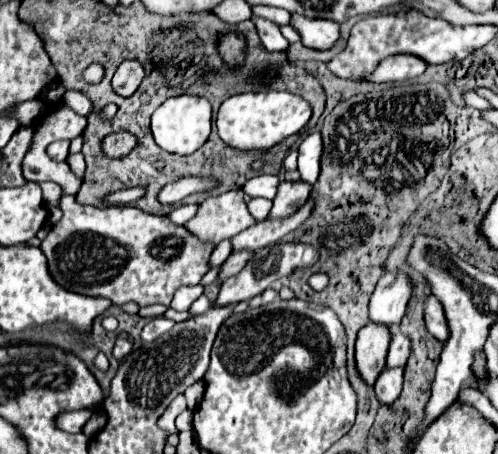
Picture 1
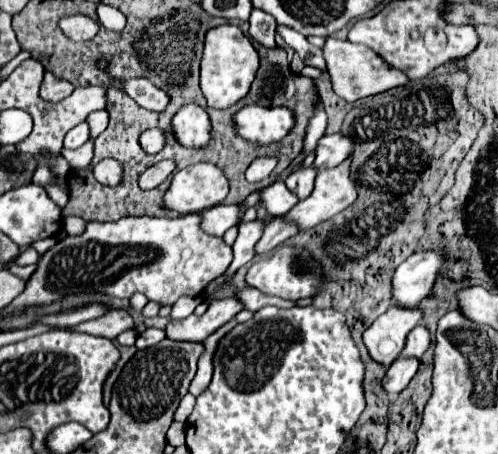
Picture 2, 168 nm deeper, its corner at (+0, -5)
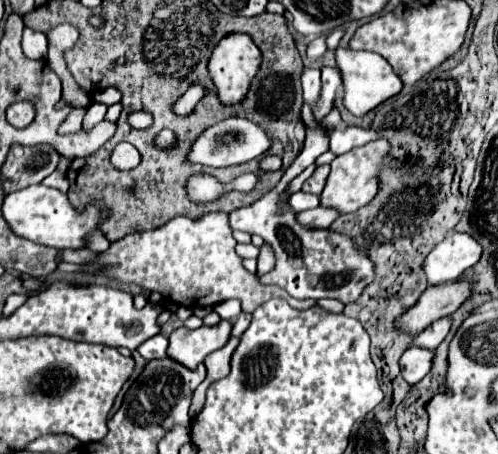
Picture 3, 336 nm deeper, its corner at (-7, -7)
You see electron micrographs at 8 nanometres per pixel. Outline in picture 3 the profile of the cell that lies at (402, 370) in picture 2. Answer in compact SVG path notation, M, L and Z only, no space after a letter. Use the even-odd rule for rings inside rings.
M415 345L407 347L407 351L401 355L401 361L399 361L403 379L409 385L419 383L431 369L431 357L433 357L433 353L427 349L421 349Z

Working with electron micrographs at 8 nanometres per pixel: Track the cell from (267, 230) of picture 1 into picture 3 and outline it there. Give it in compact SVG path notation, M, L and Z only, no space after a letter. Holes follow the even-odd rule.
M377 139L377 141L371 141L363 147L357 147L349 153L335 157L331 163L331 173L327 177L327 185L321 193L319 205L321 207L335 207L335 211L339 211L339 215L353 213L353 211L361 209L363 205L367 205L379 189L379 181L377 181L379 163L381 163L381 157L387 155L387 151L389 151L389 141Z

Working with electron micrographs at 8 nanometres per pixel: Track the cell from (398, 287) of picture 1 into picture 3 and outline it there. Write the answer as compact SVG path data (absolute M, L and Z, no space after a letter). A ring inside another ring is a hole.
M449 233L425 259L423 271L429 285L455 281L479 261L481 245L467 233Z

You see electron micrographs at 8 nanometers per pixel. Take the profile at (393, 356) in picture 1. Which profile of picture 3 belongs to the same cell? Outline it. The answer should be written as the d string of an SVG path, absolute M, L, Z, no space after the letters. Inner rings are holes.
M443 317L443 319L439 319L439 321L431 323L425 331L421 331L421 333L415 337L413 345L423 347L423 349L429 349L429 351L435 351L437 345L447 337L449 329L451 329L451 321L449 321L449 317Z

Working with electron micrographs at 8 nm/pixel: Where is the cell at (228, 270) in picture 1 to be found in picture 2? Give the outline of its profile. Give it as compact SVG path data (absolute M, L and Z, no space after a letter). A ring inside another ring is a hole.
M274 217L266 227L264 227L264 235L256 245L258 255L262 253L270 253L272 249L276 249L280 243L284 243L286 239L294 237L298 233L298 225L294 225L292 221L284 221L284 217Z

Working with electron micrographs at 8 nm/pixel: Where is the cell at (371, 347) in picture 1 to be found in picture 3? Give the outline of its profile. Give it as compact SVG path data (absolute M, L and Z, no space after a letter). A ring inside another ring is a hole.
M453 281L445 285L427 287L427 291L423 291L415 307L407 309L407 313L395 319L395 329L409 333L413 337L419 335L433 321L449 317L453 311L457 311L459 305L469 297L471 287L473 285L467 281Z

